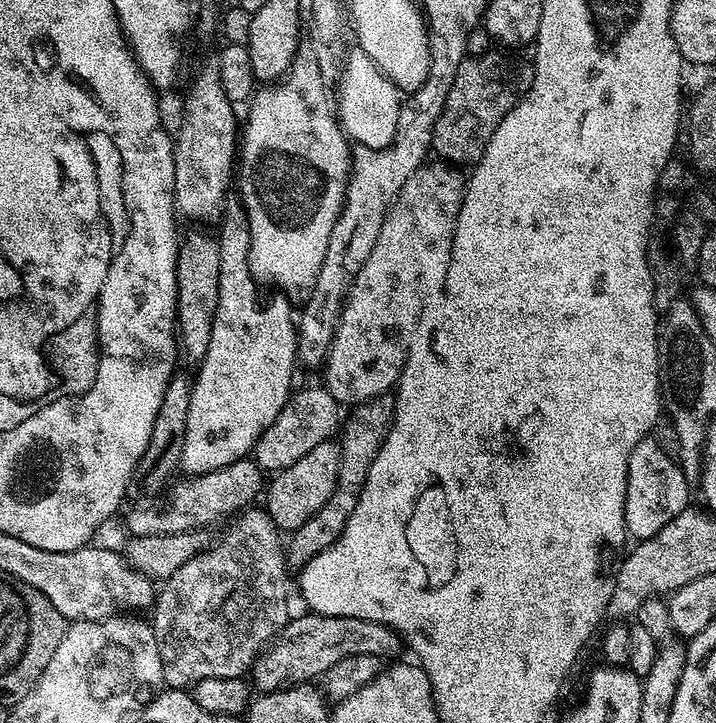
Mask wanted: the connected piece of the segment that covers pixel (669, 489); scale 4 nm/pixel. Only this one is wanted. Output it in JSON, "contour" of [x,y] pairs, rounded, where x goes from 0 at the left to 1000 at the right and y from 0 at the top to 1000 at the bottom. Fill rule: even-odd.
{"contour":[[[906,606],[891,611],[891,617],[885,617],[885,622],[880,628],[877,640],[874,700],[872,701],[872,728],[876,740],[888,741],[887,746],[895,748],[919,739],[919,733],[925,733],[925,728],[930,728],[930,722],[936,722],[947,711],[953,711],[955,703],[962,701],[961,675],[964,675],[964,667],[955,660],[955,649],[940,631],[930,628],[930,622],[925,622],[925,617],[916,607]]]}

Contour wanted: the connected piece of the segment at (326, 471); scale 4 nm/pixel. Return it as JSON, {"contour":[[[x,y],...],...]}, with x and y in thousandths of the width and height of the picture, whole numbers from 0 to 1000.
{"contour":[[[462,607],[439,617],[439,622],[433,622],[433,628],[426,628],[423,633],[416,633],[416,639],[411,639],[411,645],[399,645],[373,665],[372,707],[392,737],[412,736],[416,728],[422,728],[422,722],[439,716],[439,711],[444,711],[444,705],[450,705],[450,700],[455,700],[455,694],[461,689],[461,683],[466,683],[466,672],[472,667],[473,643],[475,615],[468,607]]]}

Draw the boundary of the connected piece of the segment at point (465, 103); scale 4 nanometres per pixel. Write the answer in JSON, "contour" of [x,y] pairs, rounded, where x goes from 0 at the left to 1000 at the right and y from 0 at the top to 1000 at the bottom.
{"contour":[[[697,71],[672,77],[649,76],[640,91],[640,102],[634,102],[628,130],[623,130],[617,158],[612,158],[603,181],[602,209],[610,210],[616,223],[633,230],[663,230],[673,213],[679,213],[679,202],[684,191],[690,191],[690,180],[696,180],[701,163],[707,163],[707,158],[712,158],[722,141],[743,123],[744,90],[703,77]]]}

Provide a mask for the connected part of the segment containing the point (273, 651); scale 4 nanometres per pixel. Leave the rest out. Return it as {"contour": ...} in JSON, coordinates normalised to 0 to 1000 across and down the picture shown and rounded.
{"contour":[[[429,849],[404,856],[394,882],[387,884],[367,905],[358,909],[349,931],[349,946],[359,959],[385,957],[411,946],[429,946],[451,936],[461,921],[478,916],[478,910],[494,910],[494,905],[529,907],[532,914],[547,916],[567,892],[559,876],[534,860],[517,860],[511,855],[482,852],[443,852]]]}

